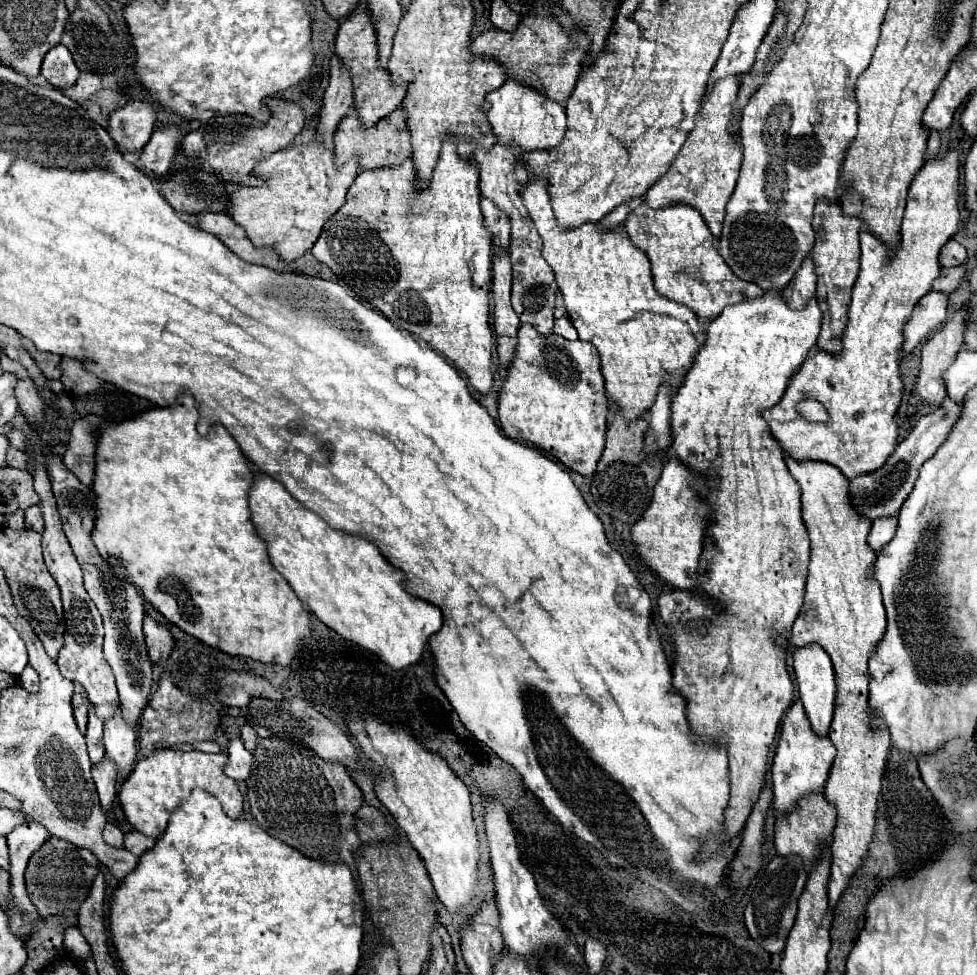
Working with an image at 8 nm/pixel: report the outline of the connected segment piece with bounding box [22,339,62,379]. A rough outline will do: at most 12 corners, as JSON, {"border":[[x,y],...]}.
{"border":[[22,339],[26,351],[34,357],[44,377],[60,377],[60,359],[52,353],[42,353]]}

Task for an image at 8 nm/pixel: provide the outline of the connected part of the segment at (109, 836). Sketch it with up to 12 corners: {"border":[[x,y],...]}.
{"border":[[108,823],[104,839],[108,845],[122,847],[124,833]]}

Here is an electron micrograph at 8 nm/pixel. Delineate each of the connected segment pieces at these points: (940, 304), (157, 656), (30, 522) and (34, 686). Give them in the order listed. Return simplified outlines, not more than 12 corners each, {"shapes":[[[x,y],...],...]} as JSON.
{"shapes":[[[924,295],[906,323],[904,353],[946,321],[948,295]],[[144,617],[150,661],[166,661],[174,643],[170,631]],[[28,507],[24,521],[36,533],[44,531],[40,507]],[[32,665],[20,675],[20,683],[30,693],[38,691],[38,673]]]}

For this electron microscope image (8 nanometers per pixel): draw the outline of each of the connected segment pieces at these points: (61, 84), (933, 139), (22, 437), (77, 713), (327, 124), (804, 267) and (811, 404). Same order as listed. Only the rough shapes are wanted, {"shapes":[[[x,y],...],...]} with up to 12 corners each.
{"shapes":[[[56,45],[42,61],[42,75],[54,87],[76,83],[80,71],[72,53]],[[930,131],[926,159],[936,157],[940,149],[940,133]],[[12,429],[8,439],[14,449],[26,451],[26,433]],[[82,693],[72,697],[74,719],[80,731],[86,731],[88,697]],[[330,57],[330,85],[324,93],[318,135],[336,129],[354,103],[350,71]],[[804,257],[782,289],[790,307],[802,307],[816,293],[814,259]],[[814,399],[798,403],[800,415],[810,421],[828,419],[826,409]]]}

